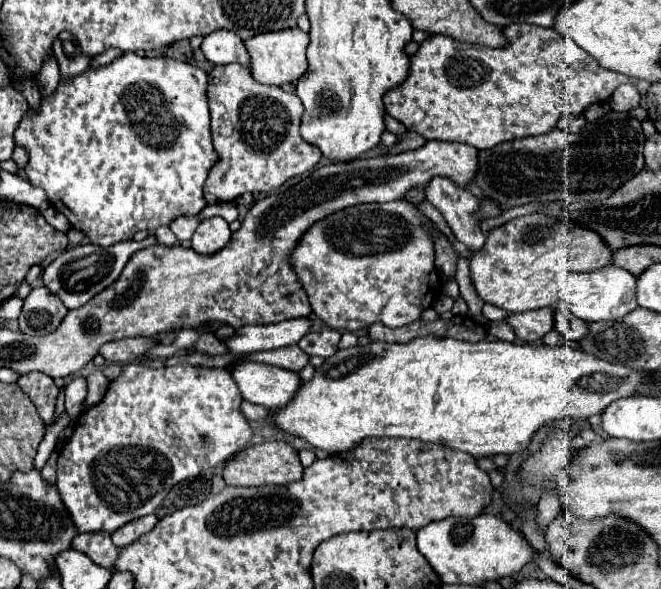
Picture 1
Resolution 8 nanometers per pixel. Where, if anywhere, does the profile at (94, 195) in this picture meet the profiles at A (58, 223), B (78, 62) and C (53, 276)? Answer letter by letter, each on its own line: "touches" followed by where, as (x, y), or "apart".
A: touches (62, 213)
B: touches (74, 76)
C: touches (109, 245)

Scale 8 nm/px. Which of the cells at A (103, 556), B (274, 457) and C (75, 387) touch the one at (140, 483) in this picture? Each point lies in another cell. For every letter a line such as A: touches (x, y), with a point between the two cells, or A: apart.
A: touches (95, 531)
B: touches (235, 453)
C: touches (78, 416)

